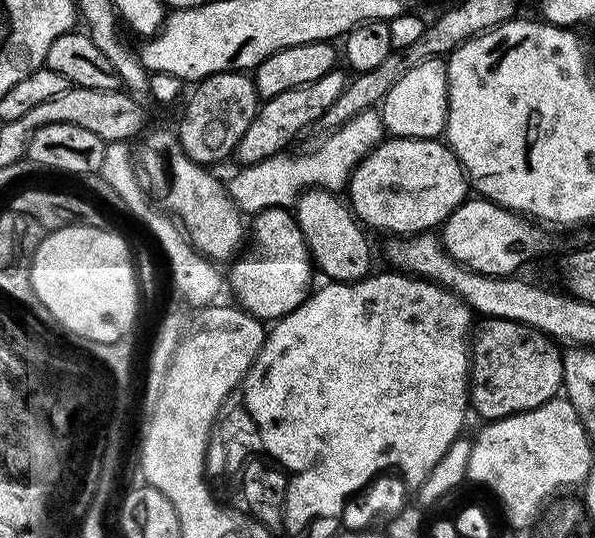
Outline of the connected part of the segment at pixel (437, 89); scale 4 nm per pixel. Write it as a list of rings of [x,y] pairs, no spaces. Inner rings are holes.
[[[430,58],[406,72],[380,104],[382,122],[393,137],[437,139],[446,127],[447,70],[443,59]]]

